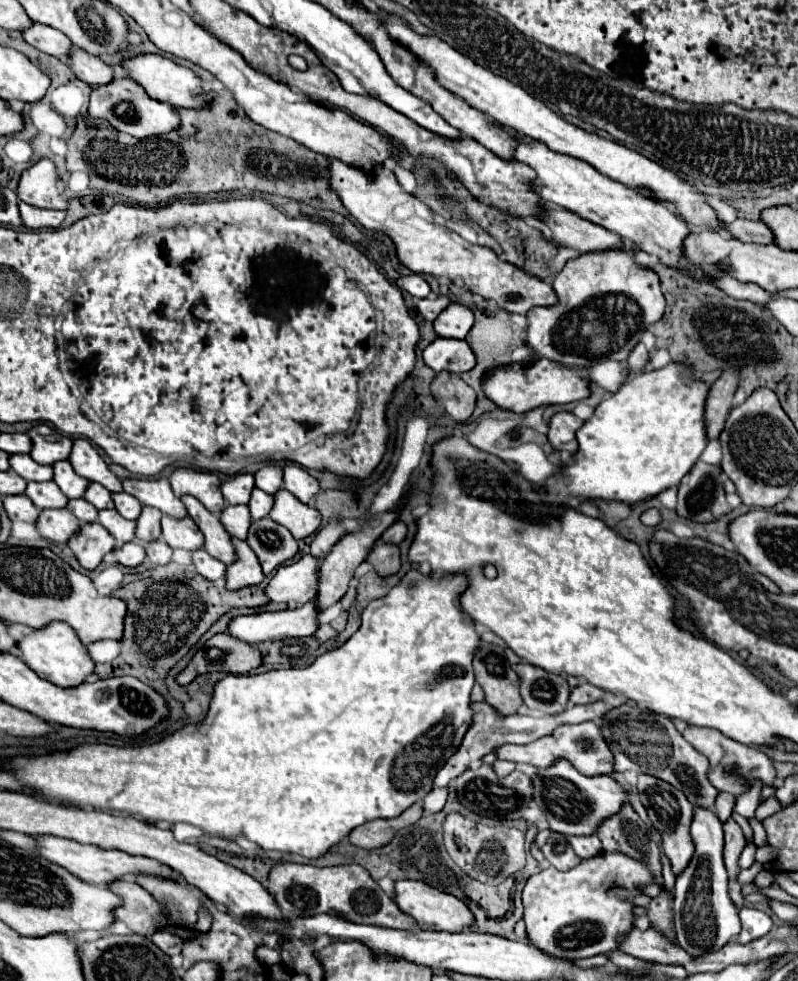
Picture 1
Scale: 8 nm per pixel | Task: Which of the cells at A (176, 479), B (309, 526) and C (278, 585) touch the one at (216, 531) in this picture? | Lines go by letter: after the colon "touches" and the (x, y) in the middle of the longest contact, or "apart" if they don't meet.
A: touches (201, 502)
B: apart
C: apart

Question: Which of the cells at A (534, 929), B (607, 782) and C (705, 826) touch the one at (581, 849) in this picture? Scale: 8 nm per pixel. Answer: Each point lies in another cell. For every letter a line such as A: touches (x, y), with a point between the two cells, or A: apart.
A: touches (592, 856)
B: touches (579, 835)
C: apart

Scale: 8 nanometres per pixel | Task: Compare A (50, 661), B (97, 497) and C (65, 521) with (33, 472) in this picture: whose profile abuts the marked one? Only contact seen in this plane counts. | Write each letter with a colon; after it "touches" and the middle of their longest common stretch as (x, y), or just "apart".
A: apart
B: apart
C: apart

